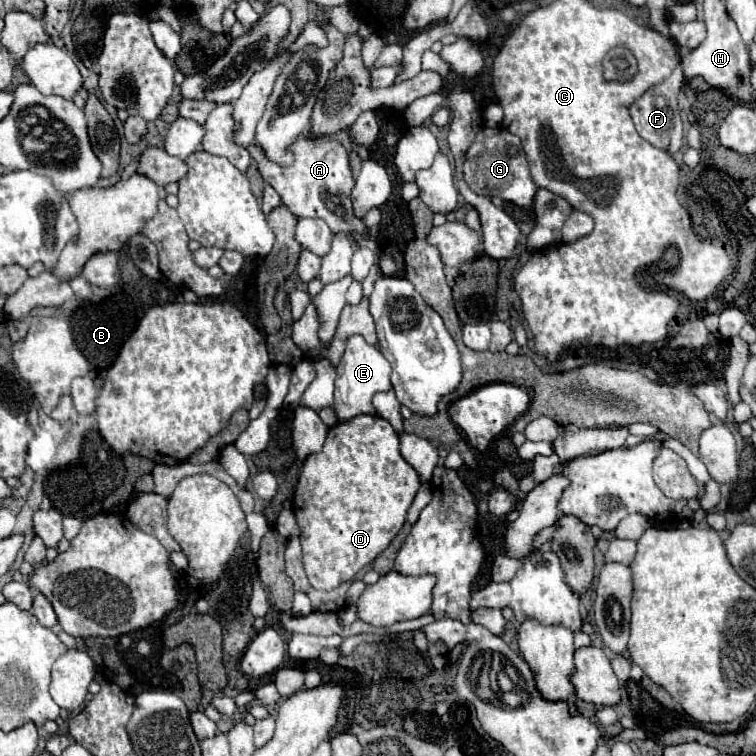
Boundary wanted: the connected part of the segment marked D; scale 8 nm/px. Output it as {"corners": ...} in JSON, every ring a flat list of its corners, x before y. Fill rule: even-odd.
{"corners":[[358,415,332,427,324,449,304,461,292,505,302,531,300,541,304,549,304,569,310,585,318,591,330,591,344,581,350,581,362,567,370,565,402,529,418,487,420,479,400,455,398,435,386,419,378,415]]}

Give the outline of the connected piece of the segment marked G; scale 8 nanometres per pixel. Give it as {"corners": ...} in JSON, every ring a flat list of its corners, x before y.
{"corners":[[484,127,478,131,464,161,464,181,478,195,490,195,490,197,498,195,504,201,510,201,518,207,530,207,534,193,538,189,530,177,528,161,520,145,520,139,502,127,494,127,494,129]]}

